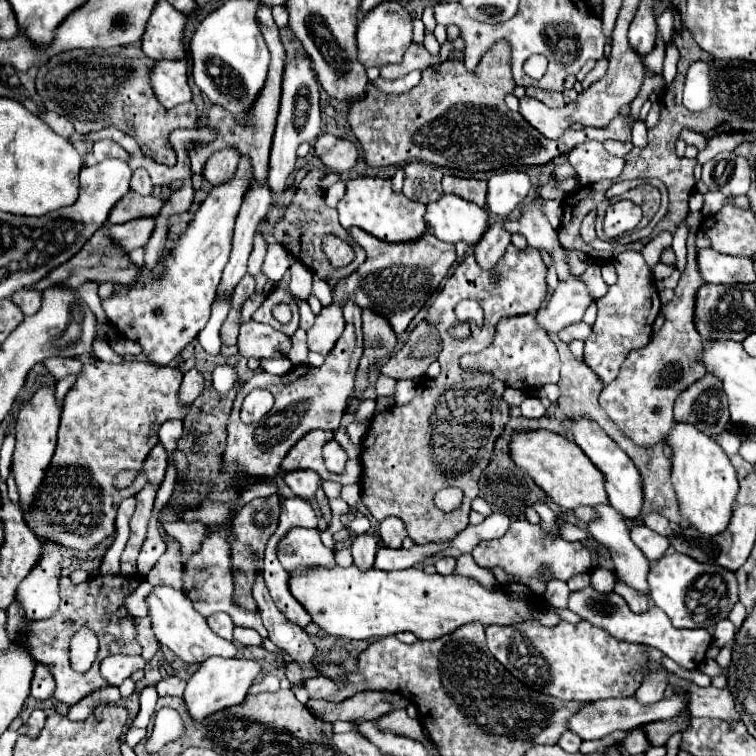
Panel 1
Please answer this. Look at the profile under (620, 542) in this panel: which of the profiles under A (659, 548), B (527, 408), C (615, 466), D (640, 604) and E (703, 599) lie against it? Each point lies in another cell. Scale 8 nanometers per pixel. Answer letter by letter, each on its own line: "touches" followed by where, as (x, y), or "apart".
A: touches (637, 546)
B: apart
C: touches (618, 511)
D: touches (631, 586)
E: touches (647, 580)

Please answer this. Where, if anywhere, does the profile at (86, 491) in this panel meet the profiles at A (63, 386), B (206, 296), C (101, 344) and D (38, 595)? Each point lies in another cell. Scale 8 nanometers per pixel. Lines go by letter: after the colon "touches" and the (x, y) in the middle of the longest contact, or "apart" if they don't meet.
A: touches (67, 392)
B: touches (155, 362)
C: touches (110, 362)
D: touches (51, 539)

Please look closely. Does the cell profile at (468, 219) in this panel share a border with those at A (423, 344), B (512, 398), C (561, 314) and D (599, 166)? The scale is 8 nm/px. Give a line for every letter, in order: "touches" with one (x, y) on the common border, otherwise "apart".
A: apart
B: apart
C: apart
D: apart

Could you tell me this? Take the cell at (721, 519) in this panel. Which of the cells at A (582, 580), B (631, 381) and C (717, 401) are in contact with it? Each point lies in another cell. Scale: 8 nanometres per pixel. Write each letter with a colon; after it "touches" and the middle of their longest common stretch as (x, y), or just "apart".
A: apart
B: touches (668, 431)
C: touches (697, 427)

